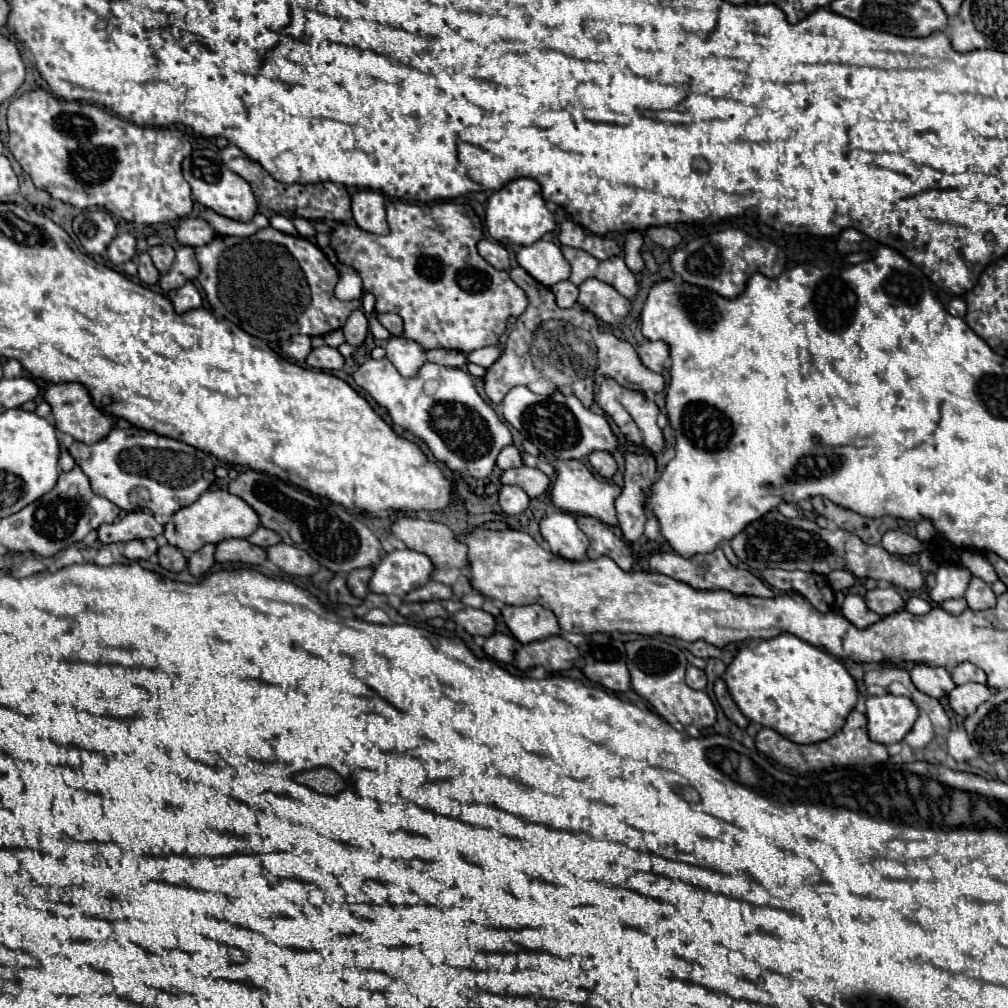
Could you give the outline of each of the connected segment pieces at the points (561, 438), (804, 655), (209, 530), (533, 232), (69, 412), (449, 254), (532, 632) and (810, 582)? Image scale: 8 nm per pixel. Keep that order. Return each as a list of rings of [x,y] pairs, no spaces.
[[[518,385],[502,401],[504,419],[530,439],[542,453],[556,459],[586,459],[594,449],[614,451],[618,441],[606,421],[606,417],[586,409],[574,395],[554,391],[552,395],[536,395],[528,387]]]
[[[782,633],[774,639],[740,647],[734,661],[728,665],[724,673],[724,681],[736,705],[752,723],[770,727],[794,743],[818,743],[830,739],[834,733],[842,729],[846,717],[858,701],[858,687],[848,669],[822,647],[810,645],[790,633]]]
[[[208,489],[192,505],[182,507],[168,519],[168,523],[164,525],[164,537],[168,545],[178,547],[180,551],[194,553],[206,543],[218,545],[220,541],[230,537],[246,539],[248,535],[252,535],[252,531],[256,531],[258,525],[260,525],[260,519],[256,511],[248,503],[244,503],[240,497],[224,489]]]
[[[530,177],[514,179],[512,183],[506,183],[500,191],[494,191],[486,202],[485,226],[492,239],[504,241],[508,239],[514,245],[532,245],[538,241],[544,233],[554,231],[554,215],[548,211],[540,185]]]
[[[60,383],[60,385],[48,385],[44,393],[44,401],[52,407],[52,417],[54,425],[58,431],[72,435],[76,441],[82,443],[96,443],[108,435],[108,431],[114,427],[114,419],[98,411],[86,391],[84,385],[80,383]]]
[[[392,199],[388,201],[386,211],[390,225],[388,235],[366,233],[352,223],[340,223],[330,231],[330,245],[336,251],[340,263],[352,267],[362,277],[364,291],[376,297],[376,313],[400,315],[404,321],[404,337],[418,341],[426,349],[444,347],[470,353],[480,347],[494,345],[504,333],[508,317],[518,317],[526,309],[528,299],[506,271],[494,269],[480,257],[476,243],[484,237],[484,233],[474,209],[466,203],[460,205],[452,201],[416,205]]]
[[[542,605],[504,607],[502,617],[512,637],[520,643],[532,643],[550,635],[560,635],[560,625],[554,613]]]
[[[766,569],[762,579],[780,591],[796,591],[806,597],[820,613],[828,613],[834,605],[834,597],[826,577],[806,571],[784,571],[784,569]]]

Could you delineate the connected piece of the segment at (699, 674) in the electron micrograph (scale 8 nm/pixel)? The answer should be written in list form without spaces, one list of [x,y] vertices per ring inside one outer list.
[[[690,665],[690,667],[686,669],[686,683],[688,683],[688,687],[692,687],[692,689],[706,689],[706,673],[704,673],[702,669]]]

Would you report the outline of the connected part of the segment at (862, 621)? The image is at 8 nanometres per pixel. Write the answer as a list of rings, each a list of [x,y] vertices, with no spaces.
[[[846,595],[844,603],[842,603],[842,615],[852,625],[856,625],[860,629],[866,629],[866,627],[870,627],[870,625],[874,625],[874,623],[878,623],[882,619],[880,615],[876,615],[874,611],[870,611],[866,607],[864,599],[858,597],[858,595]]]

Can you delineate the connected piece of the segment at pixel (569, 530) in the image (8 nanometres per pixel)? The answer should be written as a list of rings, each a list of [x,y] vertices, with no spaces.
[[[554,511],[540,521],[540,533],[548,541],[550,551],[568,561],[584,561],[588,537],[578,529],[574,515]]]

